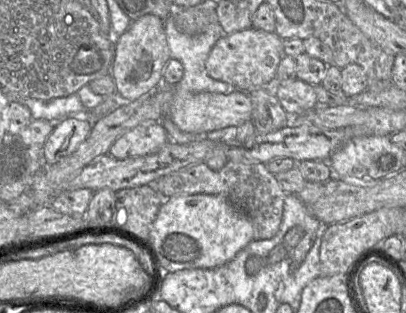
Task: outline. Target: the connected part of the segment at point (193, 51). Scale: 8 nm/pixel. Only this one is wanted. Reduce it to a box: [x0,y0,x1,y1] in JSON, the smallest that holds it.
[164,16,236,94]

